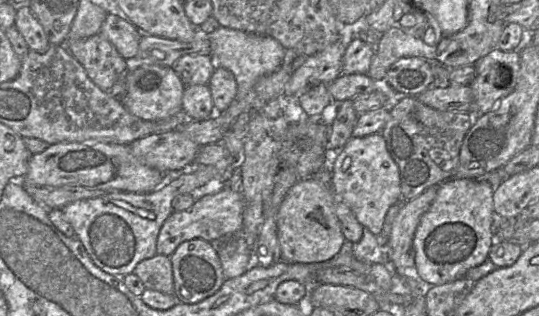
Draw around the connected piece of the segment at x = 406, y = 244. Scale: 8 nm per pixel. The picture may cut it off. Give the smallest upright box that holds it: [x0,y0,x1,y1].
[386,185,439,279]

